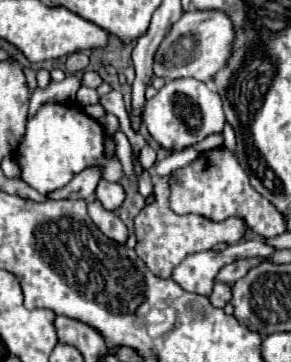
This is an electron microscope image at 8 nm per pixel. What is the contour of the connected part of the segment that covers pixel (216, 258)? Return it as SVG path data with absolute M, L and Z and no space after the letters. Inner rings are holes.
M240 241L234 245L228 245L226 249L214 253L214 251L202 251L188 255L172 273L172 279L190 293L198 295L210 295L214 287L214 279L218 271L236 261L236 259L248 259L248 257L268 257L274 253L274 247L268 247L264 241Z

